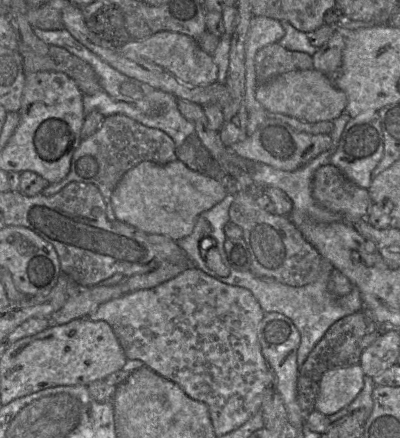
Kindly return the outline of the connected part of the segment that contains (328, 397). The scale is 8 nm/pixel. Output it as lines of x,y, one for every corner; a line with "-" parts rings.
359,364
325,372
319,383
315,410
330,416
348,406
363,388
364,375

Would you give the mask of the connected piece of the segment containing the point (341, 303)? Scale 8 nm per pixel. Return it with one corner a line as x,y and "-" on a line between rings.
221,254
220,260
209,262
209,268
202,268
202,271
223,283
249,290
265,313
277,312
291,319
300,333
300,344
297,350
298,370
332,324
347,315
363,310
361,294
356,286
353,286
351,292
345,296
337,296
328,291
327,284
334,267
323,257
318,278
314,282
300,287
289,286
271,278
257,277
250,270
232,269
226,257

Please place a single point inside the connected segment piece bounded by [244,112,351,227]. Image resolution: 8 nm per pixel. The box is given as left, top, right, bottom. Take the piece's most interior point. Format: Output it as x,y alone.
297,184

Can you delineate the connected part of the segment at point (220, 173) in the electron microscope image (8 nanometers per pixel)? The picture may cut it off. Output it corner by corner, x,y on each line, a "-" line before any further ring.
194,131
186,137
182,145
175,150
177,159
188,168
219,181
228,194
235,196
238,192
236,179
221,167
202,144

